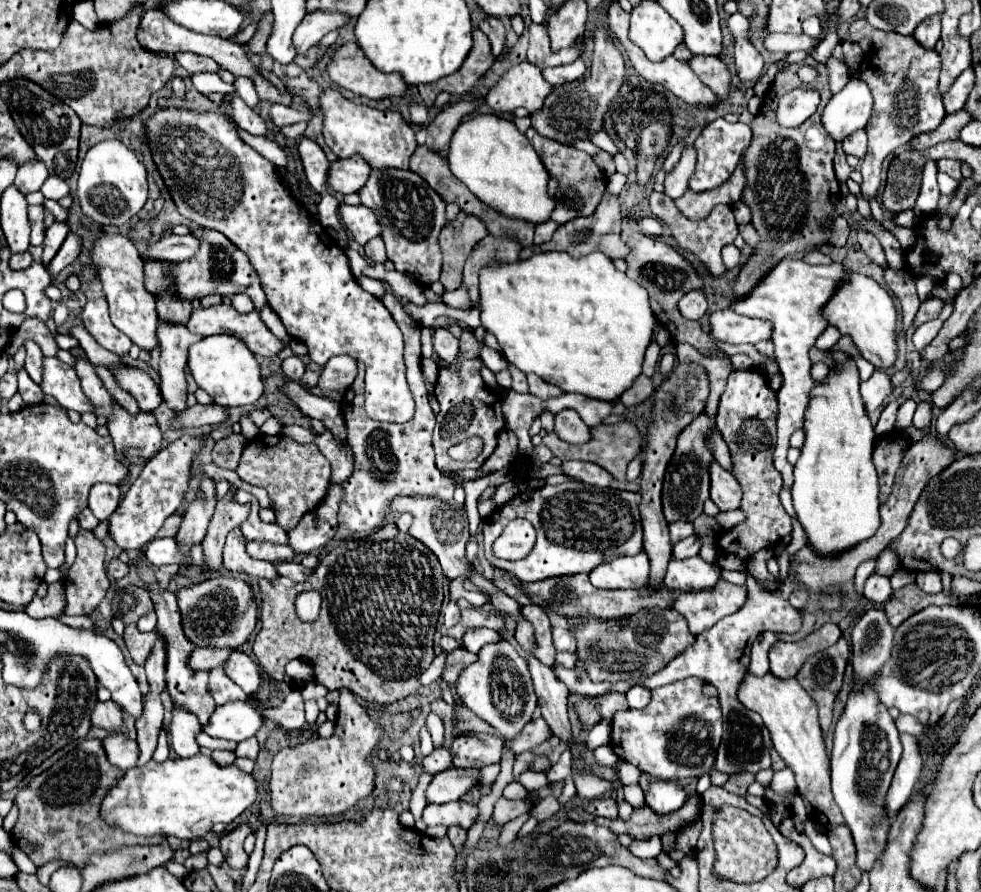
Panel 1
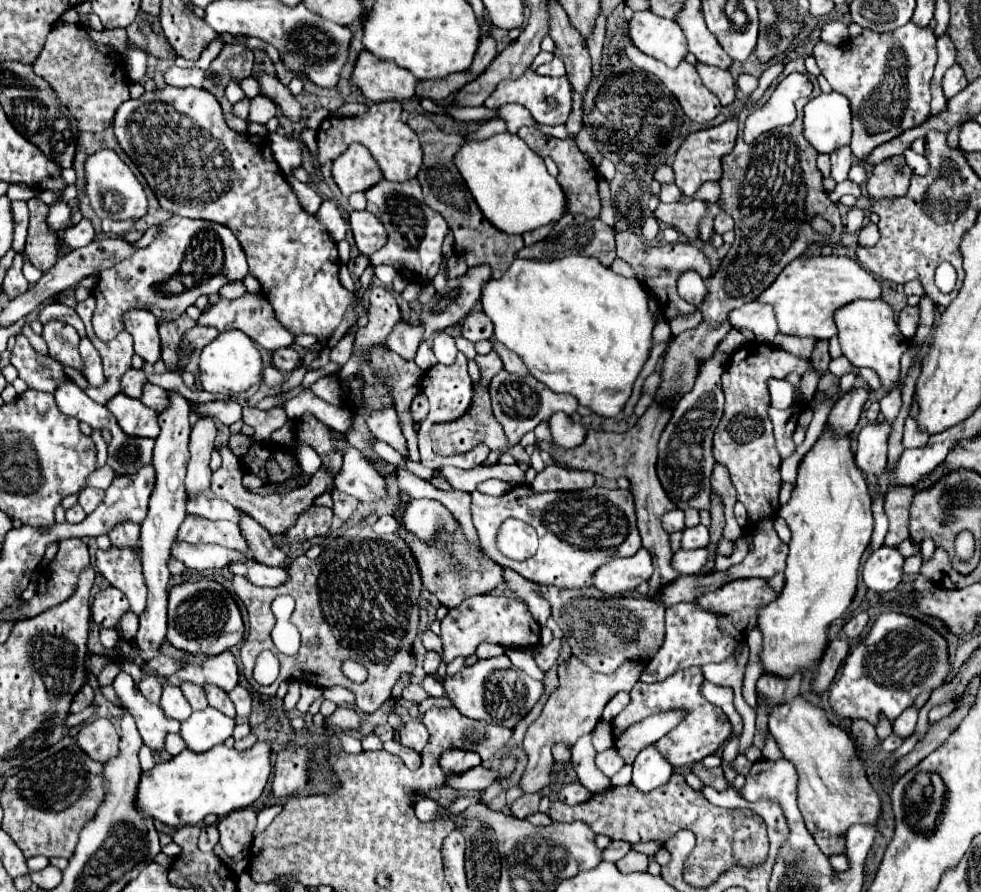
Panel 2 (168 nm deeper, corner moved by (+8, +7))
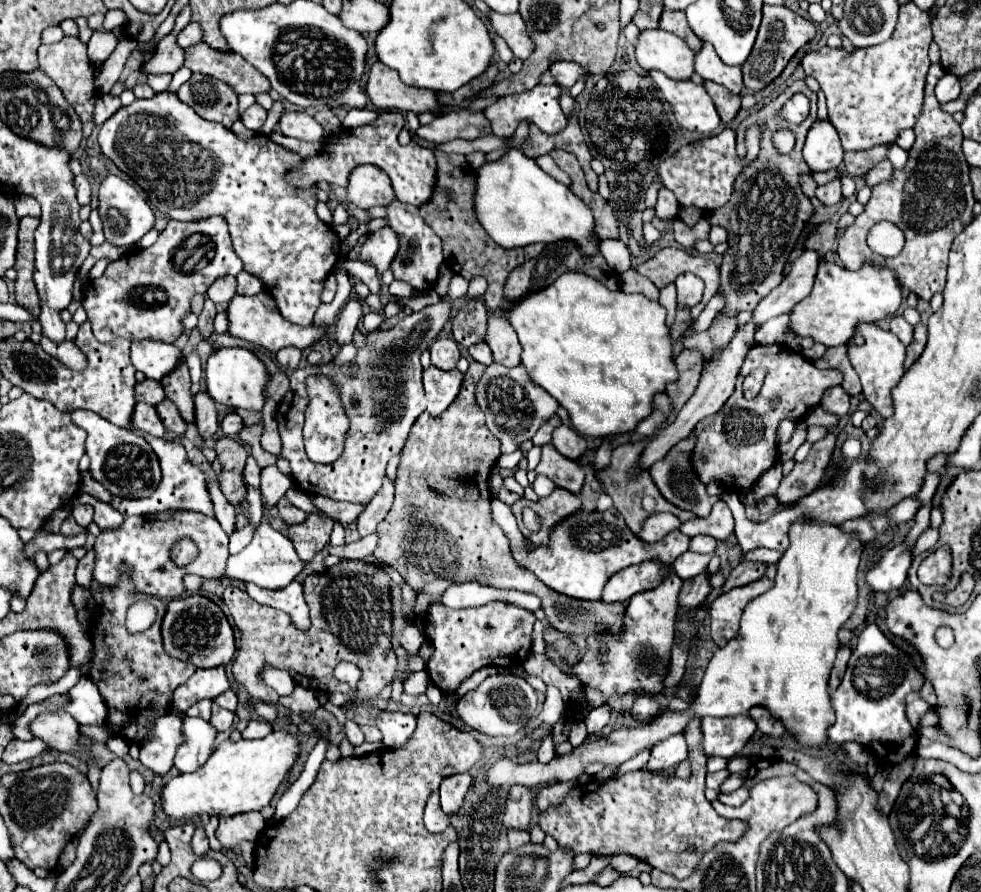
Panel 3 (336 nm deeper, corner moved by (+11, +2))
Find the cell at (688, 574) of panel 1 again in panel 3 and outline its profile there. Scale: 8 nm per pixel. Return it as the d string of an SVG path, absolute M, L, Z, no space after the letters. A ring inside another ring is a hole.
M687 550L673 562L673 570L681 580L691 580L707 570L709 560L711 560L711 554L697 554Z

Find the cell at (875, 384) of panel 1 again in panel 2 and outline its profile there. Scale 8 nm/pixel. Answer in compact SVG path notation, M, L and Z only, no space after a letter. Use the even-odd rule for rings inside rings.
M856 387L838 399L838 403L834 405L834 409L828 415L828 423L836 429L836 433L854 431L868 395L870 395L868 387Z

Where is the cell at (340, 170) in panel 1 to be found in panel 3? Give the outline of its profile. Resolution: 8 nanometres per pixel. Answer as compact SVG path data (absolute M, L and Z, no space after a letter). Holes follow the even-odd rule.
M363 166L351 172L347 200L361 210L369 210L373 206L389 206L395 200L395 192L385 172L373 166Z

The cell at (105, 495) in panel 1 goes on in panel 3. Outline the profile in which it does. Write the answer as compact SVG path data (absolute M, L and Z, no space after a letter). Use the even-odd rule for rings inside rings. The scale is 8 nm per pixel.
M75 506L73 510L71 510L71 514L73 514L73 518L77 520L77 524L79 526L83 526L83 528L87 528L89 524L91 524L91 520L93 520L93 508L89 508L89 506Z

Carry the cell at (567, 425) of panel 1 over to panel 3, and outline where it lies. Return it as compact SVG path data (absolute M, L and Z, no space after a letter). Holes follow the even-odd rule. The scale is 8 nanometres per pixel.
M559 426L553 432L551 444L569 460L579 460L583 456L583 452L587 450L587 440L569 426Z

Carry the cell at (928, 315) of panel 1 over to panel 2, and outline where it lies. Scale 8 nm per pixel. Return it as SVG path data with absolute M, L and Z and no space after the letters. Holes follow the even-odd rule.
M906 305L898 315L898 327L908 339L914 337L916 329L918 329L918 321L920 321L920 309L918 307Z

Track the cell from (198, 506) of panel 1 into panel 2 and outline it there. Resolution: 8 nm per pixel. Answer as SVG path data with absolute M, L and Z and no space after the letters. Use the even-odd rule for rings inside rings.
M200 419L192 427L190 435L190 463L186 475L186 493L188 497L206 493L210 489L210 453L214 451L216 425L212 419Z

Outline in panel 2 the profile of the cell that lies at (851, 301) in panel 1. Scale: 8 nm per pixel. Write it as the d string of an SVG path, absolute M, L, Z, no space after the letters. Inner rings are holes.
M856 299L836 309L834 323L844 357L856 367L872 367L880 375L882 385L892 389L900 375L900 357L910 345L894 321L892 307L882 299Z

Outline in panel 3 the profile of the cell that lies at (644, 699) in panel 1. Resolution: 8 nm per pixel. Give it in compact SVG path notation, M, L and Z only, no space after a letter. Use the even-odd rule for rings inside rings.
M609 706L607 708L595 708L595 712L591 712L585 718L585 724L587 724L587 728L589 728L591 734L597 734L599 730L603 730L607 726L609 718L611 718L611 708Z

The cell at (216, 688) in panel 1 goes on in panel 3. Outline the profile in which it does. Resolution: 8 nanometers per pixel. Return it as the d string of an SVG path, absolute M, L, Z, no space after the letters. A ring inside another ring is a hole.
M213 702L213 716L211 716L211 724L215 726L215 730L217 730L217 732L231 730L233 720L235 720L235 714L233 714L233 712L223 710L223 708L217 708L217 704Z

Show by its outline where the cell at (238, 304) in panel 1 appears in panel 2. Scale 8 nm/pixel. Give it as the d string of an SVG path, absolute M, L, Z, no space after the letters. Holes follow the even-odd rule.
M228 283L220 289L222 299L240 299L246 295L246 287L242 283Z

